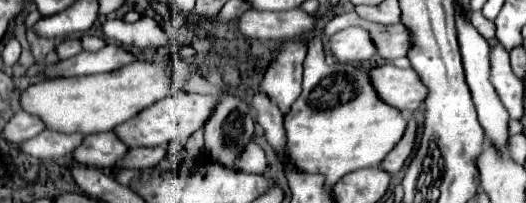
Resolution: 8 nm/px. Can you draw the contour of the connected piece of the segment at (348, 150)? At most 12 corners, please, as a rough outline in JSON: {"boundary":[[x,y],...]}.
{"boundary":[[309,41],[303,93],[285,115],[301,171],[379,167],[403,111],[365,63],[327,65]]}

